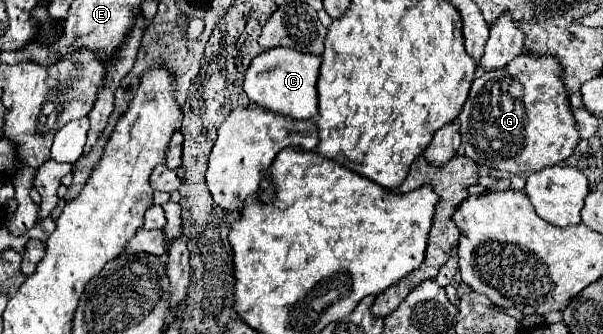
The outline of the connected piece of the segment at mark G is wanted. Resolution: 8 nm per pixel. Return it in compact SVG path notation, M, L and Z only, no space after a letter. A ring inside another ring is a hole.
M522 51L520 57L506 65L506 69L496 69L494 73L484 73L482 77L474 79L458 121L462 135L462 153L470 157L478 167L498 169L506 173L534 173L558 165L574 153L580 141L562 83L562 67L558 61L554 61L554 57L530 57L526 51Z

